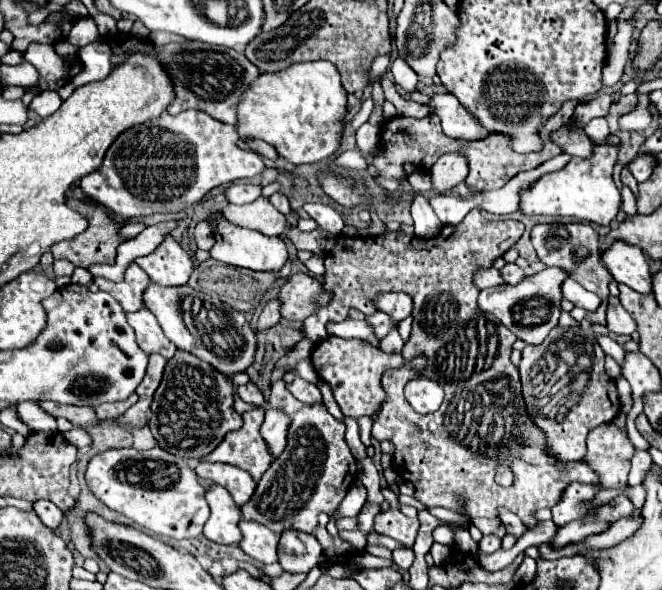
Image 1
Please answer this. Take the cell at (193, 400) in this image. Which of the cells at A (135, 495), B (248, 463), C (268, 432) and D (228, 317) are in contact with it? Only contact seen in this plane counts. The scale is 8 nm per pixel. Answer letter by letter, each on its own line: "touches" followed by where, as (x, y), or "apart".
A: touches (172, 453)
B: touches (223, 437)
C: apart
D: touches (204, 360)

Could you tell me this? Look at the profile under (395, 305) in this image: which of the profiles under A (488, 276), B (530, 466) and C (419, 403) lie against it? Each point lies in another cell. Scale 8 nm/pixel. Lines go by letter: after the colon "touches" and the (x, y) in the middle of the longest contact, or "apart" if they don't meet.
A: apart
B: touches (396, 291)
C: apart

